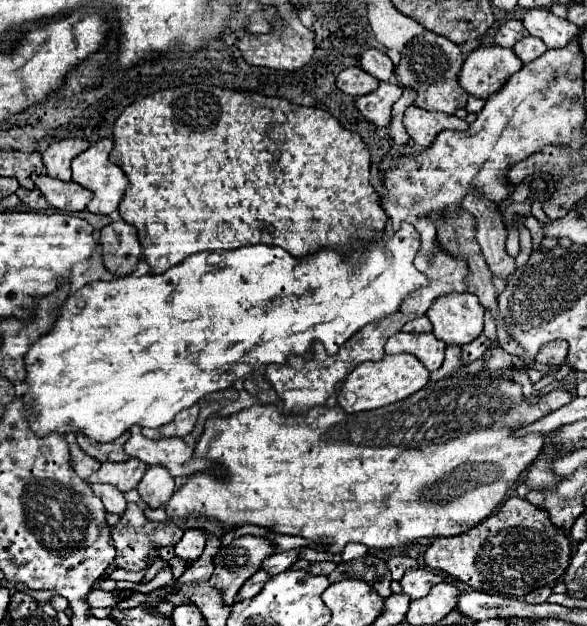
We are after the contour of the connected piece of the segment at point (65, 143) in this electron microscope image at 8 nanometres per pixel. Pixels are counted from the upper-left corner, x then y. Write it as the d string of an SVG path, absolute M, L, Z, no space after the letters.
M66 138L66 140L52 142L48 150L44 152L44 166L48 170L48 176L58 178L58 180L70 180L70 162L88 148L90 144L78 138Z

